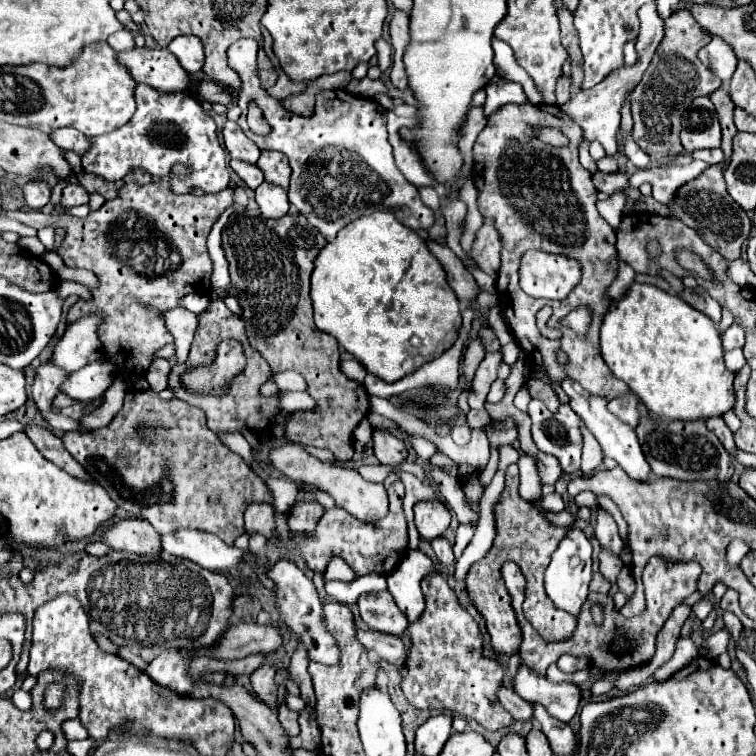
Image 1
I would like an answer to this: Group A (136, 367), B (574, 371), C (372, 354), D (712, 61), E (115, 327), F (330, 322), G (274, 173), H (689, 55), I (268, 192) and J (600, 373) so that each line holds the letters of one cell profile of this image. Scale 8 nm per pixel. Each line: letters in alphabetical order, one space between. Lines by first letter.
A E
B J
C F
D
G
H
I

